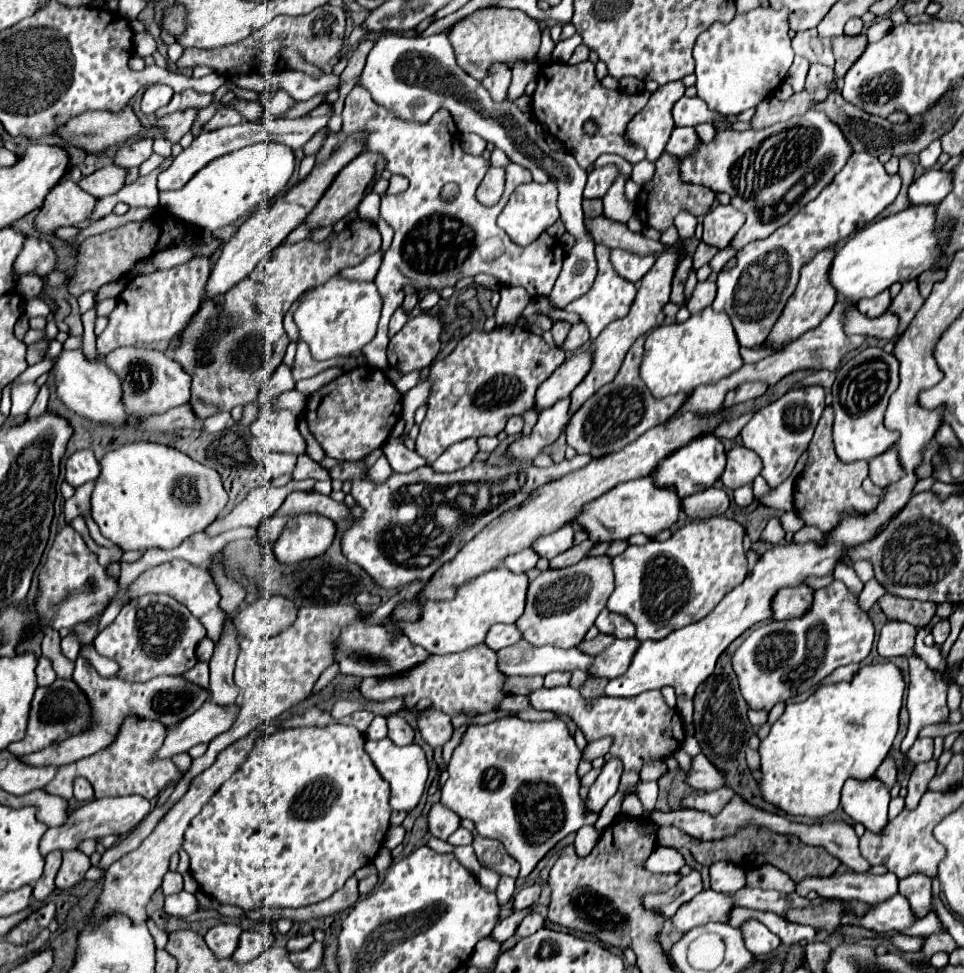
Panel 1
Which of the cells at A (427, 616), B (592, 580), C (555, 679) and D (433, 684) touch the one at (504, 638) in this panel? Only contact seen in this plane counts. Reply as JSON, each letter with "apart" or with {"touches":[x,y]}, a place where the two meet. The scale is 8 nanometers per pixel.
{"A":{"touches":[494,624]},"B":{"touches":[518,631]},"C":"apart","D":{"touches":[489,647]}}

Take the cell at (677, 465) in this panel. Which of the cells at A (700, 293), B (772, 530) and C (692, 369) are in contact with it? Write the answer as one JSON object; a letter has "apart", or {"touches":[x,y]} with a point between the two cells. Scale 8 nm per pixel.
{"A":"apart","B":"apart","C":"apart"}

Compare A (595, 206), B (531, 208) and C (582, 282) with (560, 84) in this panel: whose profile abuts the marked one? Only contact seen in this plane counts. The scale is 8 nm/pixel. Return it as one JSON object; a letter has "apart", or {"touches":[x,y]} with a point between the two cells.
{"A":"apart","B":"apart","C":{"touches":[575,159]}}

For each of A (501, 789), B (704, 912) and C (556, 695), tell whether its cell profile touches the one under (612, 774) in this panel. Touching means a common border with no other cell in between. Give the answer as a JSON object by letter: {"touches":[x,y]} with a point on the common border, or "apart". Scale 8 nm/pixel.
{"A":{"touches":[586,812]},"B":"apart","C":{"touches":[620,761]}}

